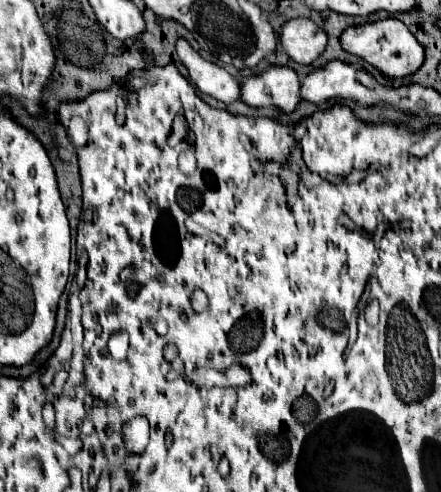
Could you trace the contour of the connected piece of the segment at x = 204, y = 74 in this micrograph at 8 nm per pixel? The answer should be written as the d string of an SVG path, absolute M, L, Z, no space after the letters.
M177 38L177 56L189 72L189 78L203 94L225 104L239 98L239 82L221 66L205 60L185 38Z

